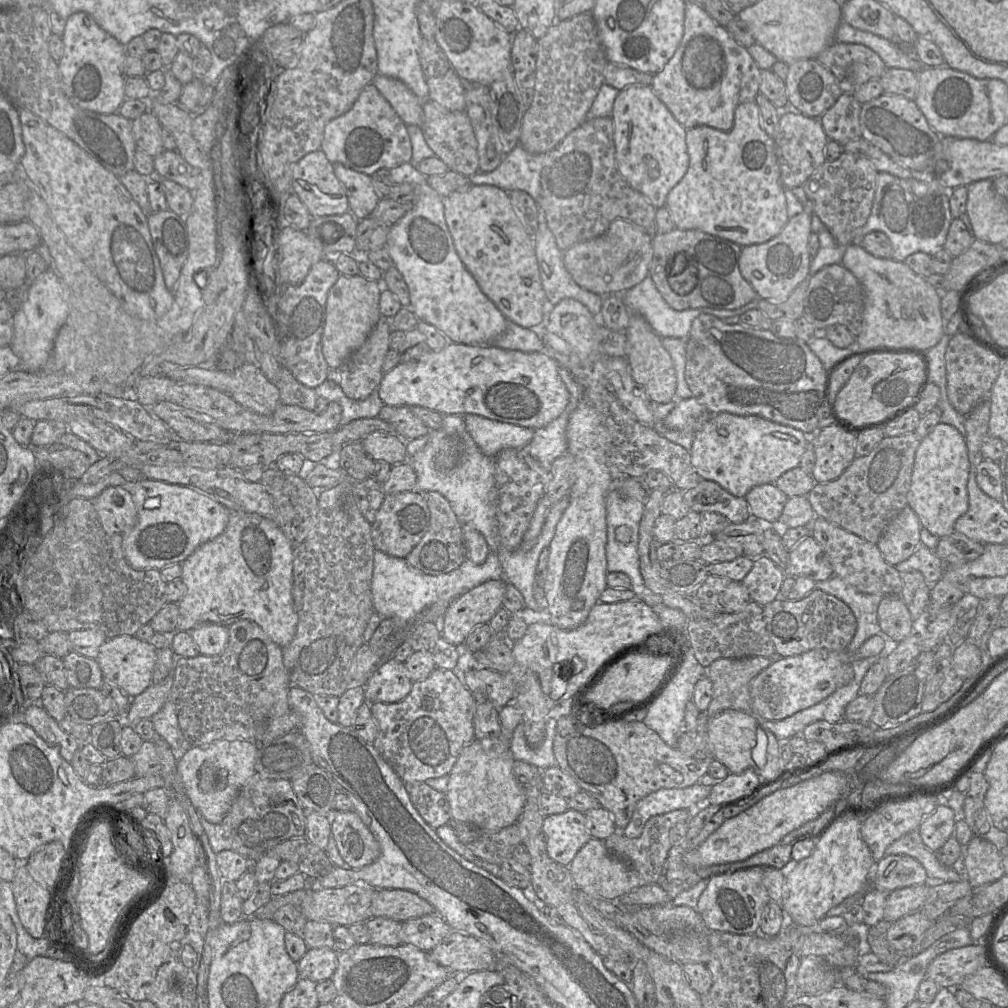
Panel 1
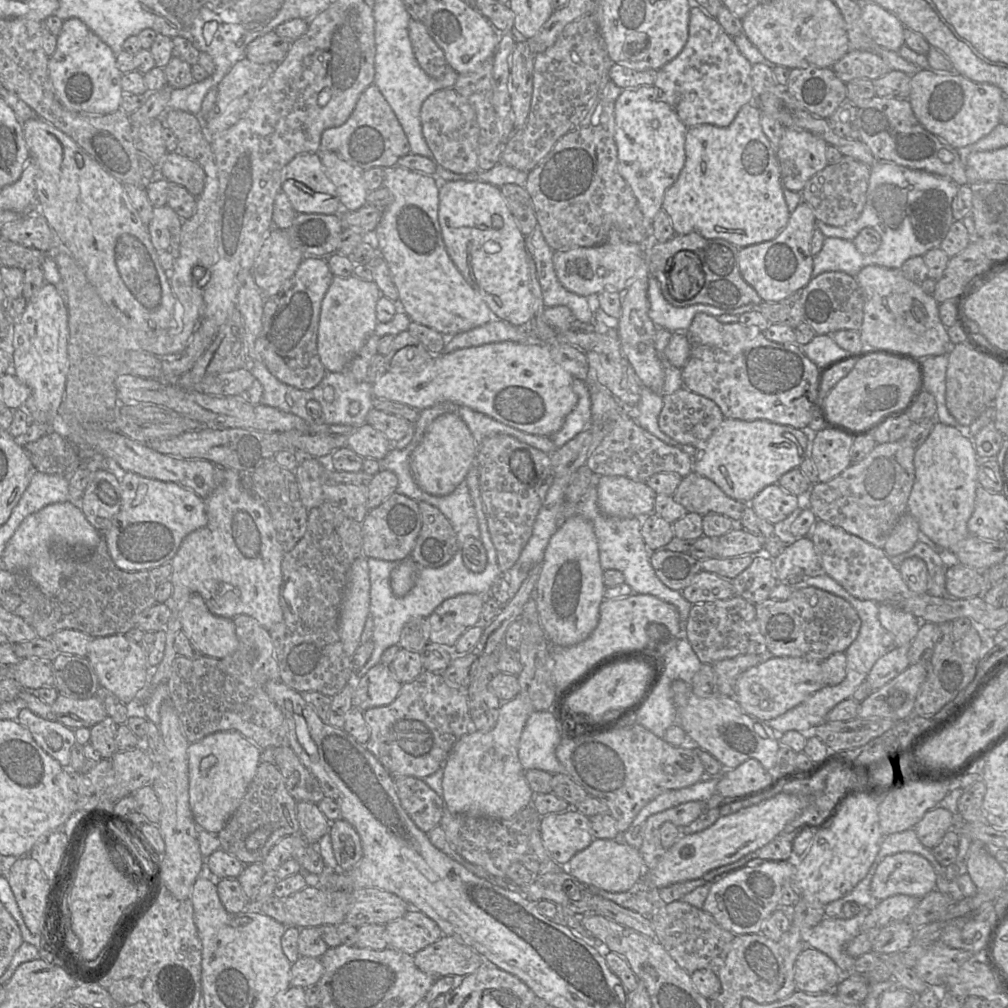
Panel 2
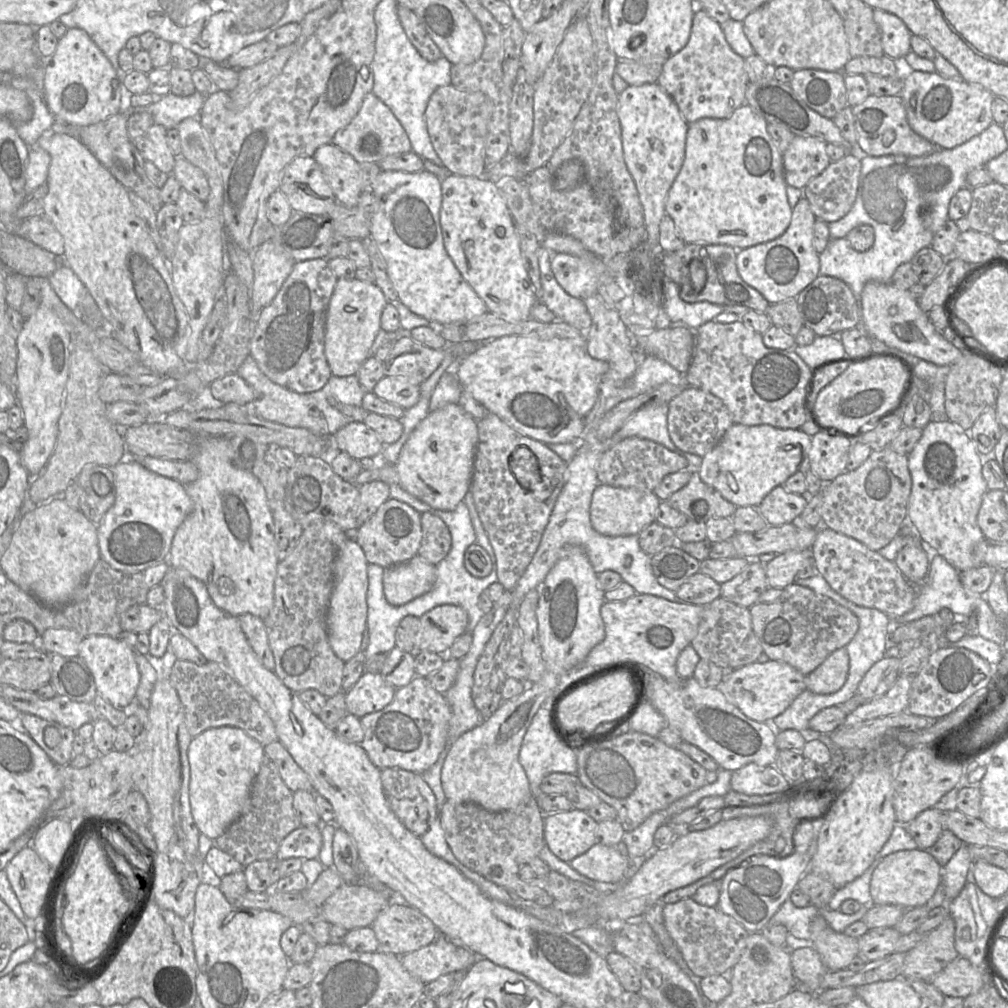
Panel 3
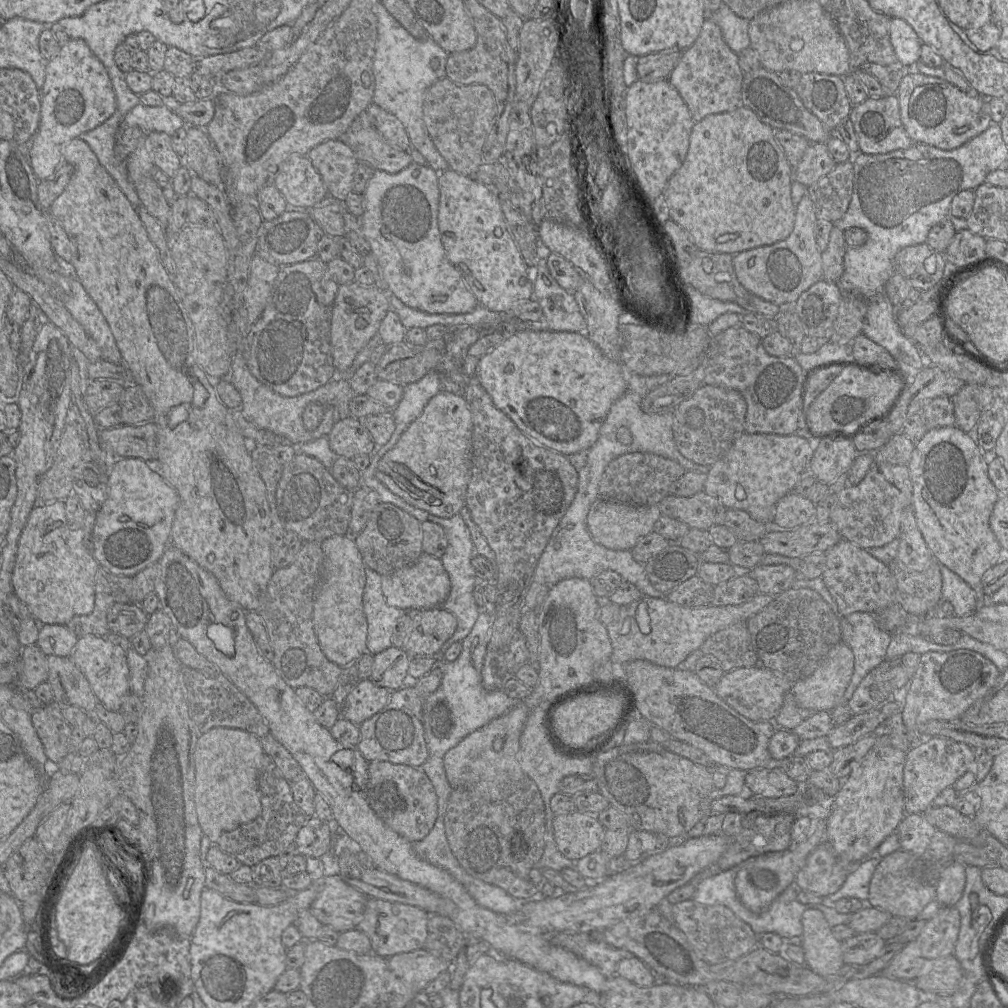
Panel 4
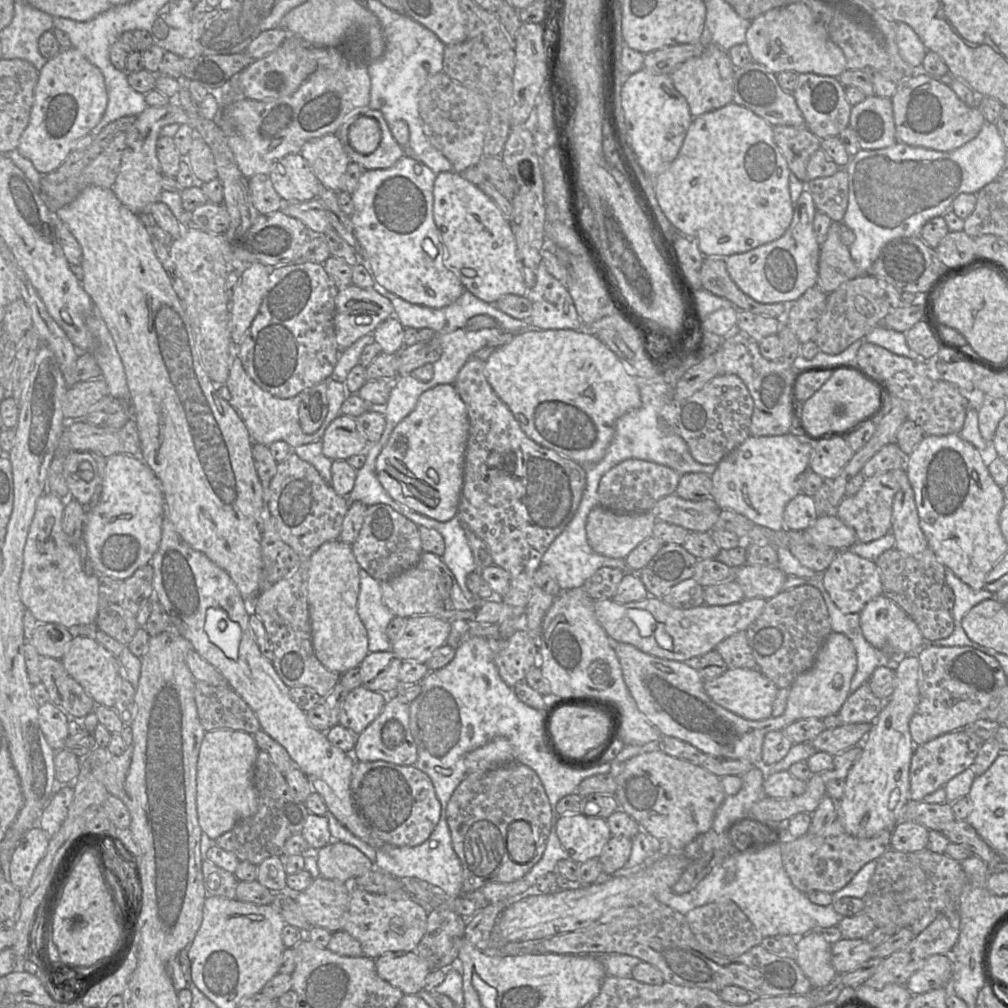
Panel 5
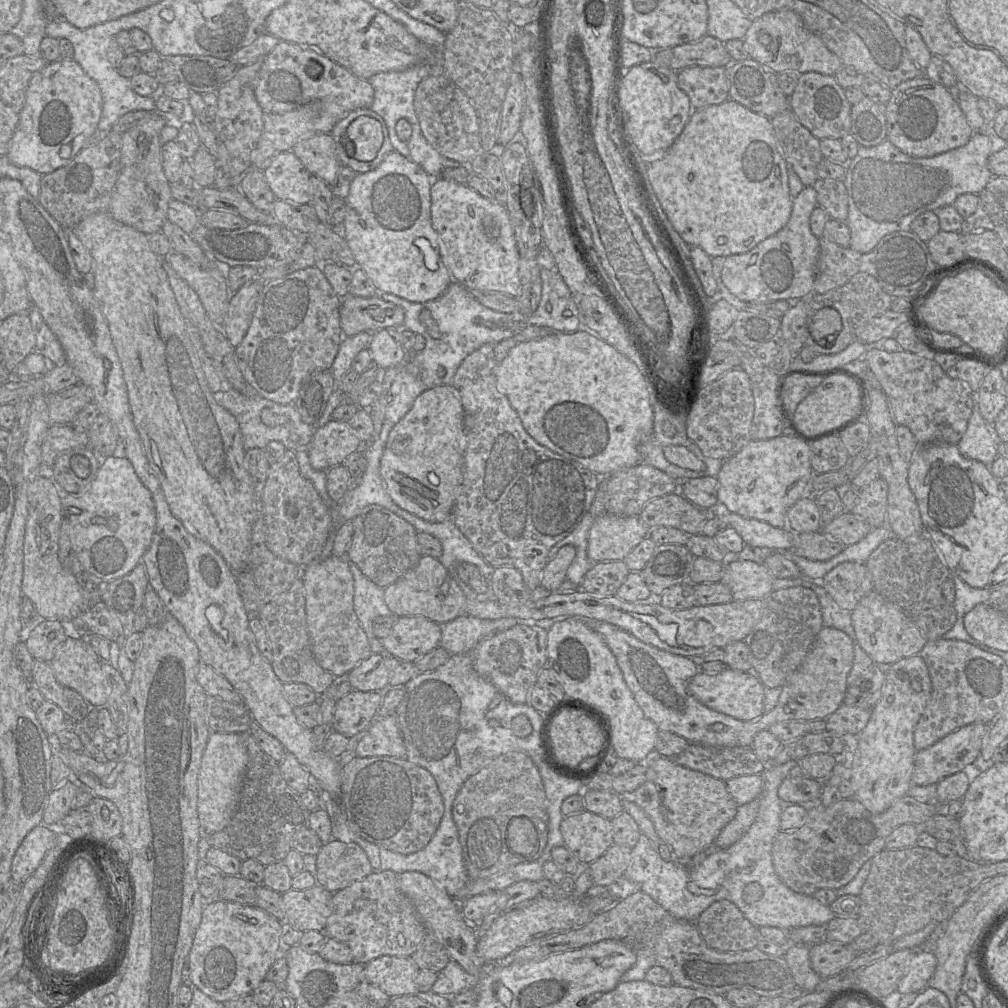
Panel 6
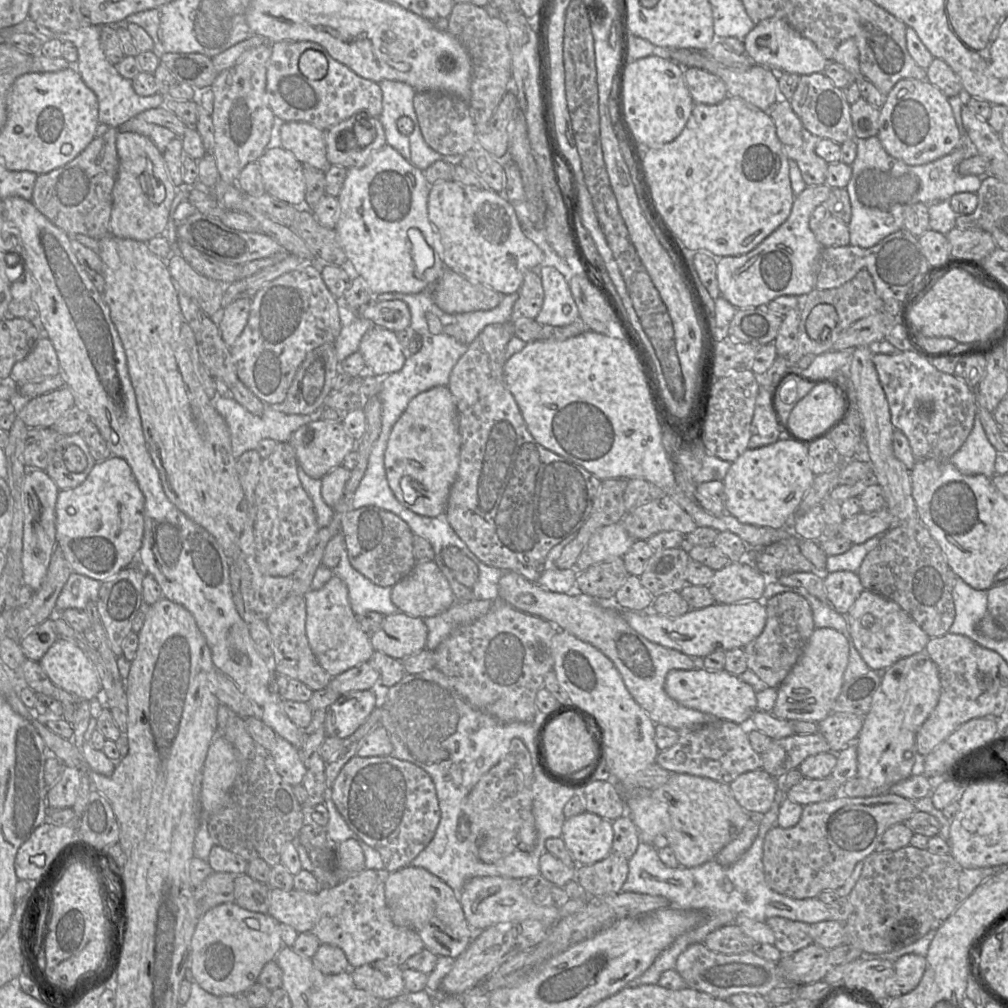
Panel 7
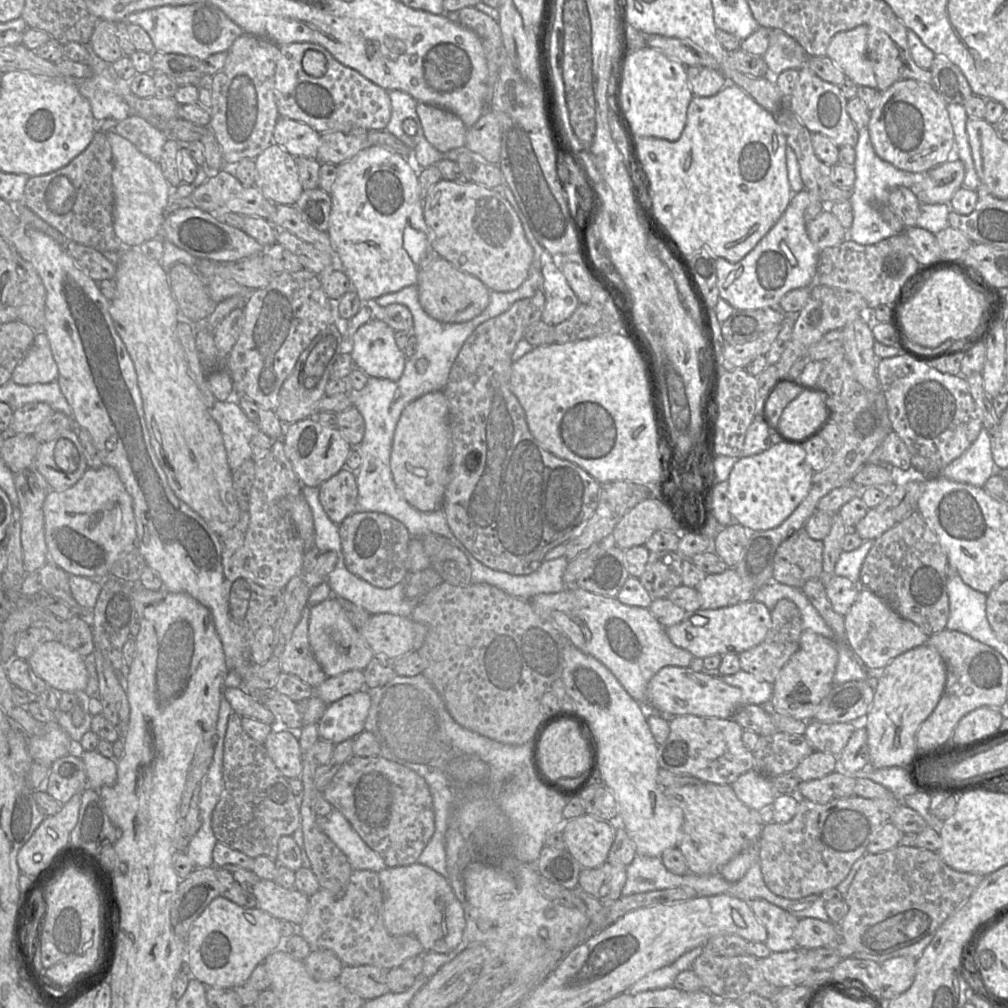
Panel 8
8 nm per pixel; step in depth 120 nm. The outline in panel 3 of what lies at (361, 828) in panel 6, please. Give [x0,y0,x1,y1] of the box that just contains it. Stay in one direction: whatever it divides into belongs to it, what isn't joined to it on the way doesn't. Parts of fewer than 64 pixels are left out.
[381,768,437,837]

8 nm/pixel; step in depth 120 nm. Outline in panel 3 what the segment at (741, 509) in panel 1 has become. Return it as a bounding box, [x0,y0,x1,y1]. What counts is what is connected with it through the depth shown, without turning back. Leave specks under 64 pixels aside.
[667,470,736,523]

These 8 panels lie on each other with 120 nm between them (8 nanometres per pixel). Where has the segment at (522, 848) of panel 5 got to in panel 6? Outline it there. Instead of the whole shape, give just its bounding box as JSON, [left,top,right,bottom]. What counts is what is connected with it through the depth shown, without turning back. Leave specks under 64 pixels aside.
[507,817,538,856]

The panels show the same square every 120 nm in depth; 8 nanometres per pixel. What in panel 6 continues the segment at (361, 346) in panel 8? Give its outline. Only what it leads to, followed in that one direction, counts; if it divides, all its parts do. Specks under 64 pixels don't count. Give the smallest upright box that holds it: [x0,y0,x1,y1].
[368,328,407,370]

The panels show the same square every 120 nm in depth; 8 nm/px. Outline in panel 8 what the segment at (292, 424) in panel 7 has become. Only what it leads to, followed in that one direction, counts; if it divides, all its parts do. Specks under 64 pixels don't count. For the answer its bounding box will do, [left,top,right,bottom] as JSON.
[210,394,260,471]

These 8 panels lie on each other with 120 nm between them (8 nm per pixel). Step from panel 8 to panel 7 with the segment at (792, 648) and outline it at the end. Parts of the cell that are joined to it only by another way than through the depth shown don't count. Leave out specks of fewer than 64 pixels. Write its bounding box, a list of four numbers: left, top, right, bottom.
[744,592,815,688]

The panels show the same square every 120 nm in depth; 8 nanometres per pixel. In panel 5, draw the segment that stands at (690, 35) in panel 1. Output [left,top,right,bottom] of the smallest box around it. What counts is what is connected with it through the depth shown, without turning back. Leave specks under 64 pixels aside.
[670,42,735,117]

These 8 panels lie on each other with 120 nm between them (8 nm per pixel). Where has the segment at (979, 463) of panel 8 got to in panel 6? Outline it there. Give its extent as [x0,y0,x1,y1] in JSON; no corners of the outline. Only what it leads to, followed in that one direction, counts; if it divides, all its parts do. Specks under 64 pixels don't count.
[957,404,998,471]

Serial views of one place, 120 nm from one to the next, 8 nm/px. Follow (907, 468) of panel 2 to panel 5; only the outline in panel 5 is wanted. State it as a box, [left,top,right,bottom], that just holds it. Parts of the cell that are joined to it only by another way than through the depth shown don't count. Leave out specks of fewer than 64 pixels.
[835,472,898,543]

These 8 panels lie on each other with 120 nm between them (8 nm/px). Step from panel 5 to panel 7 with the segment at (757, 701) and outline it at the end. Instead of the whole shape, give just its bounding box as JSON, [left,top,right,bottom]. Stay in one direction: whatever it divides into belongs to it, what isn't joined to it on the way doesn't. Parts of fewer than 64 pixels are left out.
[664,669,757,726]

